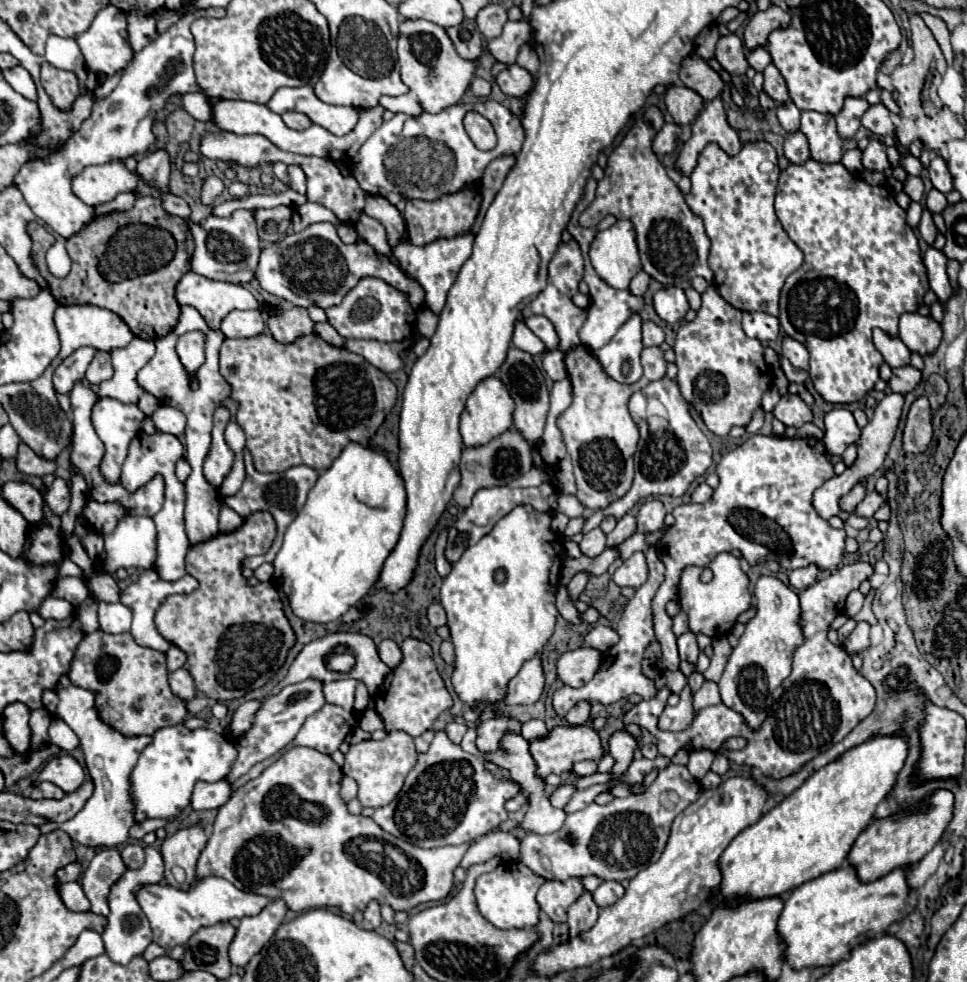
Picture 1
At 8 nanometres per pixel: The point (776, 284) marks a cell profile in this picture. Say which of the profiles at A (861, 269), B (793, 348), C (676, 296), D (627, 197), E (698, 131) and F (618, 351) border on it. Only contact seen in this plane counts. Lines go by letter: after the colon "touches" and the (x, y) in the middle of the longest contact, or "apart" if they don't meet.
A: touches (789, 238)
B: apart
C: apart
D: touches (705, 234)
E: touches (720, 147)
F: apart

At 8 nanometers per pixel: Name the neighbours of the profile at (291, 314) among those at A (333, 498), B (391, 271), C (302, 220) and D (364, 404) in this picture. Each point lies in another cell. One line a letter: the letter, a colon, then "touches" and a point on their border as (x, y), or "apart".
A: apart
B: touches (297, 306)
C: apart
D: touches (289, 342)

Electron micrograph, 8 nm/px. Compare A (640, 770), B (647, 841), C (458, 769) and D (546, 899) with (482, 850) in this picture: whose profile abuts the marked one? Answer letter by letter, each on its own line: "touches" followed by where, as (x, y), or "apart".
A: apart
B: touches (519, 850)
C: touches (481, 835)
D: apart

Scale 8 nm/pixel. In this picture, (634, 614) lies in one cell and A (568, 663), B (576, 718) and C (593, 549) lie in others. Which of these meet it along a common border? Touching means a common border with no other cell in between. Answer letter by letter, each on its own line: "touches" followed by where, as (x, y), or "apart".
A: touches (591, 677)
B: touches (576, 704)
C: apart

